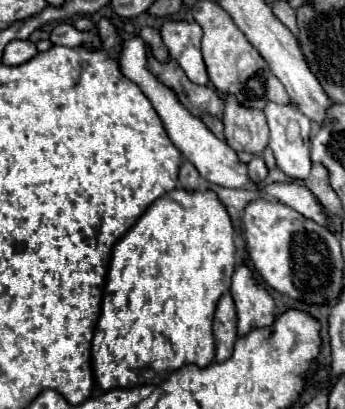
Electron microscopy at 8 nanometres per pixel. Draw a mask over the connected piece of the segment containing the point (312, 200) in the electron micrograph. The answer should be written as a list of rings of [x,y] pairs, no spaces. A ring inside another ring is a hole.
[[[270,184],[270,186],[266,186],[266,192],[268,192],[270,198],[274,198],[274,200],[298,210],[306,218],[326,226],[326,216],[320,212],[318,198],[306,186],[300,186],[300,184]]]

